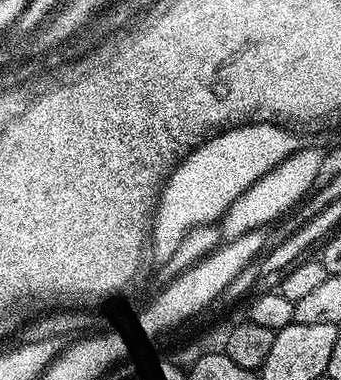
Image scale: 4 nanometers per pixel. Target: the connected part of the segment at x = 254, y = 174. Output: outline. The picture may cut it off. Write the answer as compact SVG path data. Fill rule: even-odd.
M255 124L227 130L202 143L166 179L152 211L152 246L159 260L167 260L190 230L217 223L222 214L254 182L297 153L300 142L278 124Z

